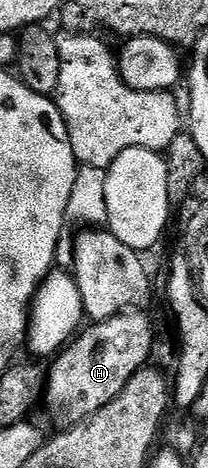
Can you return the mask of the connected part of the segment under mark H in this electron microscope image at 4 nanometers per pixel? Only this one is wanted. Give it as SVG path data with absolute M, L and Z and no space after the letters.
M134 309L92 322L88 331L80 330L54 356L55 364L45 375L45 391L47 387L47 411L56 428L66 429L109 405L109 401L129 385L129 377L148 366L155 331L147 313L143 309Z

